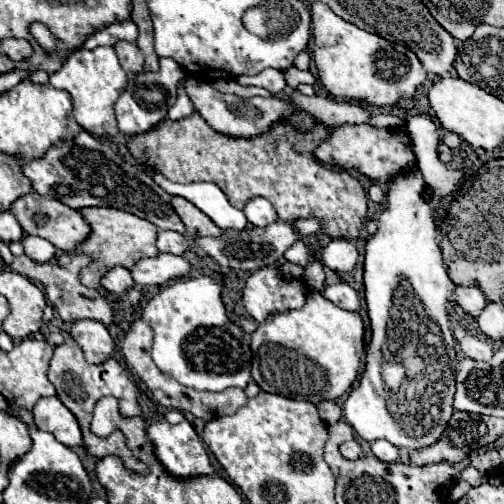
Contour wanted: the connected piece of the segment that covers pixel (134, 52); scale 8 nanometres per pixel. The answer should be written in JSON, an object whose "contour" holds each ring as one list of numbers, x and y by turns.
{"contour":[[118,41,114,45,114,49,116,49,116,55,118,55,124,71,132,71,132,73,142,73,144,71,144,57,134,43]]}

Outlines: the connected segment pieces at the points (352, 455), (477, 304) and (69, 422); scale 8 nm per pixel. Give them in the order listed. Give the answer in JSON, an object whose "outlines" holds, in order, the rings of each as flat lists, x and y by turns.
{"outlines":[[[352,439,352,441,346,441,340,445,340,453,346,457,346,459,358,459,362,455,362,449,360,445]],[[458,287,456,289,456,303,464,309,466,315,478,317,486,307,486,297,478,287]],[[42,397,34,409,34,423,42,431,50,431,60,443,68,447,82,447,84,437,76,415,58,399]]]}

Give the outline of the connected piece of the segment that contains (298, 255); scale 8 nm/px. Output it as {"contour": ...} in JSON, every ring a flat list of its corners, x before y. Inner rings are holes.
{"contour":[[296,241,296,245,292,245,292,249,288,249,288,253,284,253,284,257,290,261,290,263,296,263,300,267,308,267,310,265,310,255,308,255,308,249,302,241]]}

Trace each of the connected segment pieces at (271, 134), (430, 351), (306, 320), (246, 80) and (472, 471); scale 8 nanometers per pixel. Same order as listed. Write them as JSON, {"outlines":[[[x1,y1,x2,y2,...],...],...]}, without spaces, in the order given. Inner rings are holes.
{"outlines":[[[194,111,186,119,164,119,154,129,134,135,128,141,128,149,144,173,162,173,168,181,176,183,214,183,236,209,244,209,252,197,260,195,274,205,280,219,296,221,318,217,328,237,356,239,366,219,368,197,360,181,346,169,322,165,314,159,312,149,328,137,330,129,322,123,314,123,308,131,298,131,290,119,282,119,252,139,234,139,214,131,200,113]],[[414,161,414,167,392,177,386,195,386,207,378,217,378,231,366,243,364,287,368,315,372,323,372,343,366,351,366,371,360,377,360,385,348,395,342,407,346,423,352,425,352,429,364,441,384,439,396,447,424,449,434,445,442,437,454,413,452,401,456,393,456,341,450,329,448,303,456,285,450,281,446,265,442,263,436,235,438,229,434,223,428,185,418,163],[384,363,404,363,404,381,398,389,388,387,384,379]],[[312,291,304,309,276,313,264,325,258,325,258,329,252,333,252,355,258,359,258,367,252,367,252,377,266,393,278,393,282,397,310,401,314,405,324,399,336,401,350,393,350,387,358,377,360,361,364,355,364,331,366,327,360,313,340,309,338,305,324,299,322,293]],[[264,69,262,73,258,75,248,76,240,75,236,77,236,81,240,85,256,85,256,87,264,87,268,89,272,95,280,93,284,87,286,87,286,81,284,81,284,75,276,69]],[[472,465,464,467,464,469,462,469,462,473,460,473,460,477,462,477,462,479,466,479,472,487,476,487,476,485,480,485,480,483,482,483,482,475,480,475,480,473,478,473,478,469,476,469,476,467,472,467]]]}

